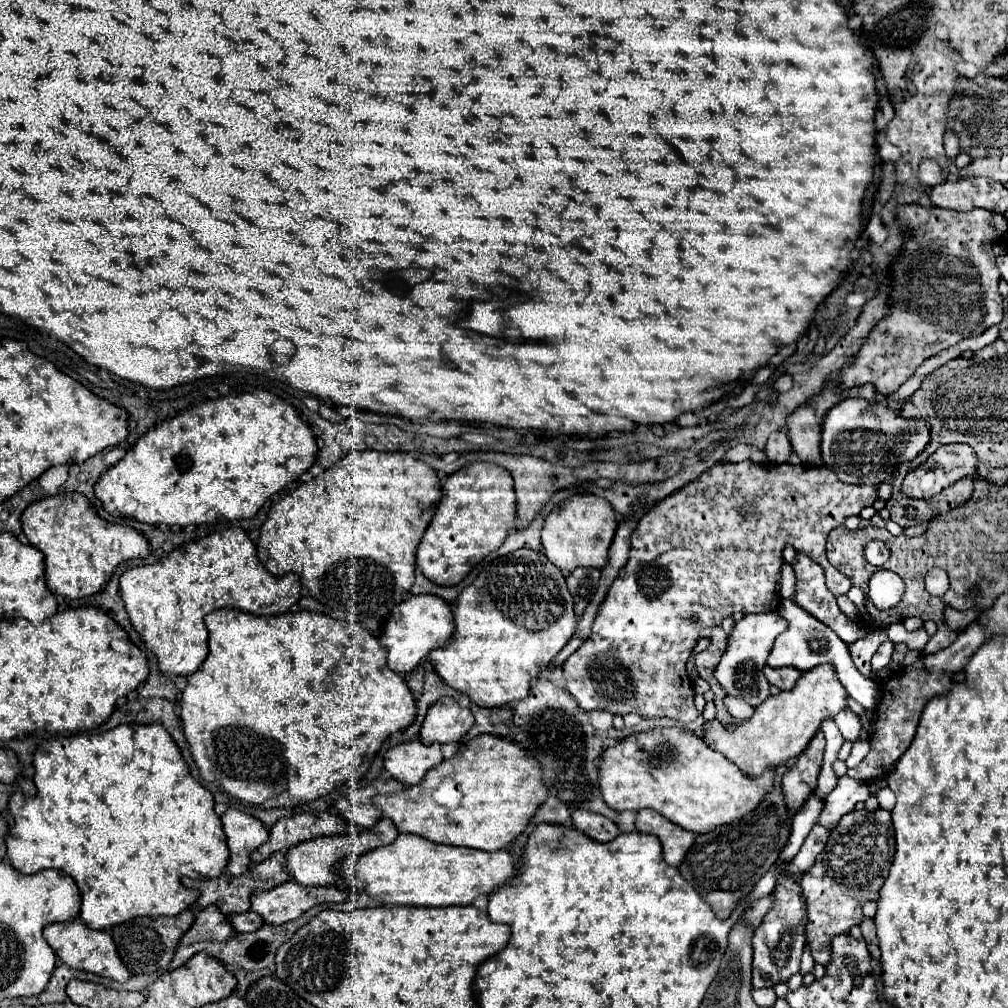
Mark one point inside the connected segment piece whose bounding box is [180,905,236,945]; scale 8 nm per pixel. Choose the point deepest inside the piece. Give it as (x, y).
(211, 925)

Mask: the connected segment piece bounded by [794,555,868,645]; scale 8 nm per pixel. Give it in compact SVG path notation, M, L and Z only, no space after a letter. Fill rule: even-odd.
M798 555L798 561L794 565L796 571L796 595L794 601L800 603L810 615L820 619L824 625L828 625L844 643L854 643L862 637L866 637L866 629L854 621L850 621L840 607L836 605L836 597L828 591L824 583L824 571L816 567L812 559L806 555Z

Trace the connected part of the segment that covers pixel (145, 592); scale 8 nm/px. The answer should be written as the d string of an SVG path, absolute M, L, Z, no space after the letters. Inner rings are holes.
M230 527L188 545L180 545L160 563L132 567L120 577L120 593L130 623L142 643L156 655L160 671L164 671L164 675L168 677L190 675L202 665L208 655L208 631L204 625L204 617L214 609L238 609L258 617L280 615L288 613L298 603L300 591L302 585L296 573L274 577L264 569L264 565L256 557L256 545L250 541L242 527Z

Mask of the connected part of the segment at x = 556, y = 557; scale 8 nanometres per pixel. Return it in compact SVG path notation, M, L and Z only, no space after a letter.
M572 495L546 517L542 529L542 553L562 573L570 573L576 567L602 569L608 563L608 549L612 545L618 527L616 511L598 495Z

